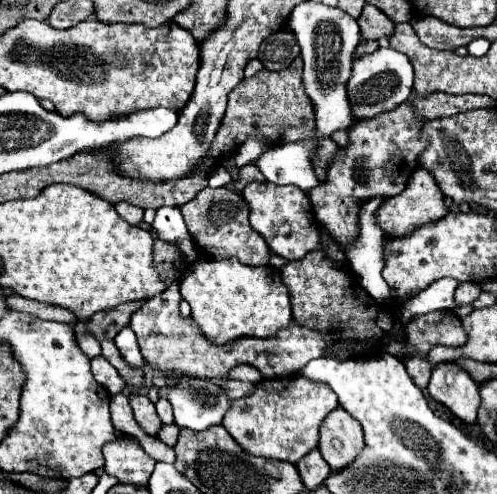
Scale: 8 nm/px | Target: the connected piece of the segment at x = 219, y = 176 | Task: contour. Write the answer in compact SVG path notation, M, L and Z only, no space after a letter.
M224 166L217 167L213 175L209 175L209 187L223 187L232 181L232 176Z

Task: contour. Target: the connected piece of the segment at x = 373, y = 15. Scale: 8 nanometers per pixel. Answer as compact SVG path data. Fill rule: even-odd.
M365 5L361 17L359 17L359 27L361 27L361 39L381 39L381 37L391 37L395 31L395 23L377 7Z

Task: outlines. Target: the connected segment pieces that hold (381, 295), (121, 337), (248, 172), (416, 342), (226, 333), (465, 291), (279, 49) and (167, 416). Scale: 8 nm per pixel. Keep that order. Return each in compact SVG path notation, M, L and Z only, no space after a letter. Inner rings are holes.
M373 197L373 201L361 207L361 235L353 249L347 251L347 259L359 279L359 285L379 303L389 303L391 293L385 283L383 271L383 229L375 221L375 211L383 203L381 197Z
M131 327L121 329L113 341L115 341L115 347L121 351L121 357L131 367L139 367L139 369L145 369L145 371L149 369L149 365L141 357L141 351L139 351L139 345L137 345L137 339L135 339L135 333L133 333Z
M245 165L243 169L239 169L239 179L233 183L233 191L237 191L241 195L243 187L253 181L263 181L263 175L261 175L261 171L257 171L255 165Z
M433 311L427 315L417 315L413 317L407 325L405 325L405 339L397 341L397 337L387 335L385 337L385 351L399 357L409 373L409 377L421 387L425 389L429 383L429 359L427 359L427 351L435 345L449 345L449 347L461 347L467 343L467 335L463 331L463 325L459 321L459 317L453 311Z
M233 259L197 261L193 269L181 281L181 295L191 305L191 317L201 327L201 331L207 335L207 339L219 345L235 341L239 337L273 337L281 327L287 327L291 321L289 291L281 281L281 271L271 265L249 267Z
M461 283L455 291L455 303L457 305L467 305L473 303L481 293L481 287L477 283Z
M293 31L273 33L271 37L267 37L265 43L261 43L259 49L259 61L269 71L287 69L295 57L299 57L299 45Z
M161 397L155 403L155 407L157 407L157 413L159 413L159 417L161 417L163 423L173 423L173 409L171 409L171 403L165 397Z

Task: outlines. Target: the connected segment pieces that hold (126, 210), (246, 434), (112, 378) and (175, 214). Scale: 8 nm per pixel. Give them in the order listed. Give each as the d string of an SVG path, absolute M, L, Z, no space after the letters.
M121 201L121 203L115 205L115 209L117 209L117 213L119 213L127 223L131 223L131 225L137 225L137 223L143 221L143 209L141 209L141 207L135 207L135 205L127 203L127 201Z
M303 375L283 379L263 379L247 397L235 399L221 425L251 455L267 459L287 459L297 463L319 441L319 425L337 407L337 395L325 383L309 381Z
M97 357L91 361L91 371L93 377L99 385L103 385L111 395L121 393L121 389L125 387L125 381L121 379L121 375L117 373L117 369L105 359L105 357Z
M161 207L155 211L155 221L151 223L151 227L155 229L157 237L161 241L169 241L175 243L181 251L181 255L185 255L185 261L191 261L191 255L195 255L193 251L193 239L187 233L185 223L181 221L181 211L177 207Z

